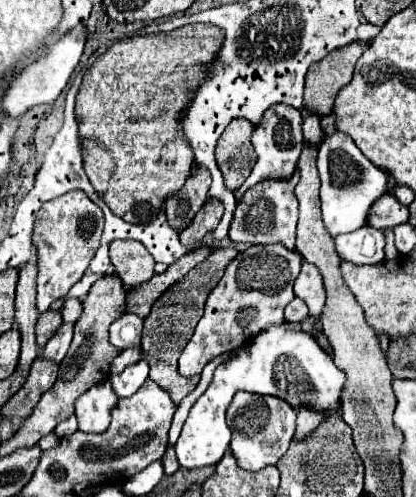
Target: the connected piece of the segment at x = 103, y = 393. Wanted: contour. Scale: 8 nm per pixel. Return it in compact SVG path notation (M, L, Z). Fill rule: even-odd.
M109 381L91 387L85 395L77 399L75 415L79 419L79 431L83 433L103 433L111 423L111 411L119 397L113 393Z

